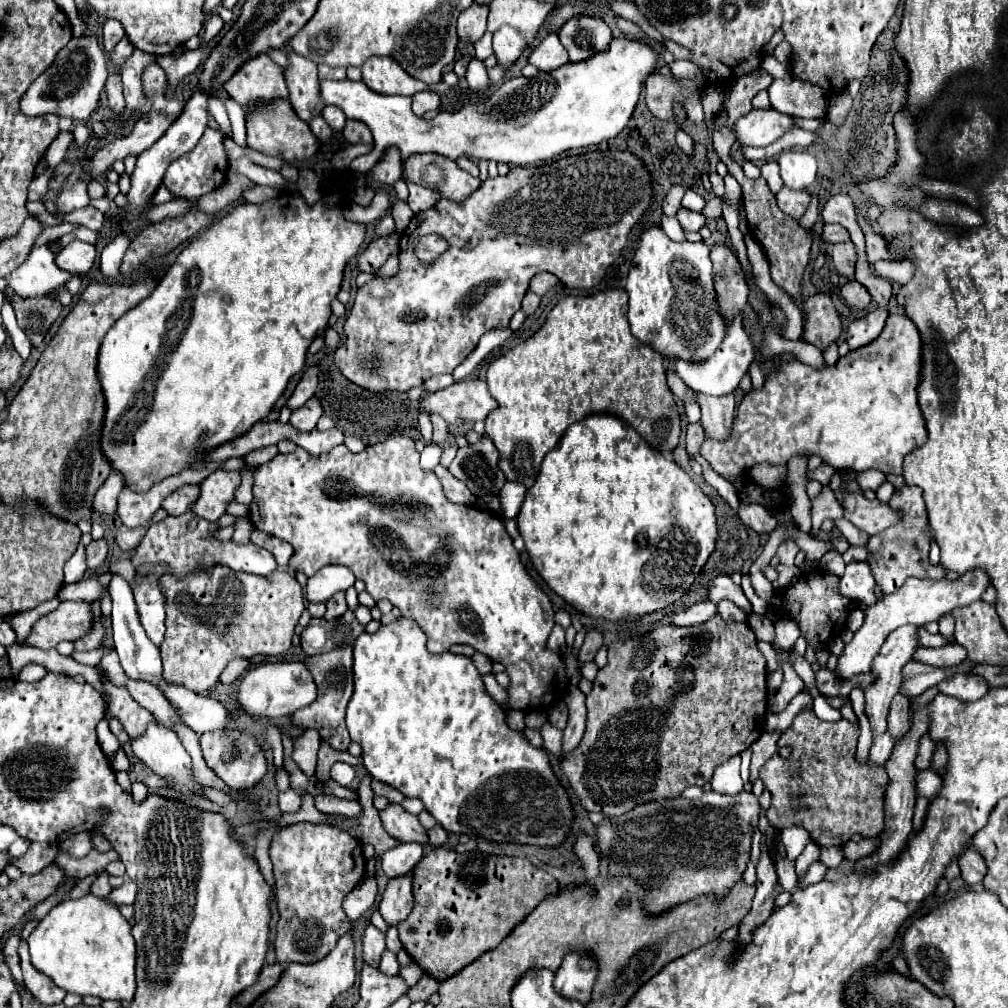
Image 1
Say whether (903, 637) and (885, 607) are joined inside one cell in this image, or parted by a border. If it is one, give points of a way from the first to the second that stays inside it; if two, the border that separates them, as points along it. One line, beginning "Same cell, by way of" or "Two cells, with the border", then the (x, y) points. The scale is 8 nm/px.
Two cells, with the border (871, 673), (874, 658), (880, 653), (886, 638), (894, 630), (905, 625), (919, 627)

